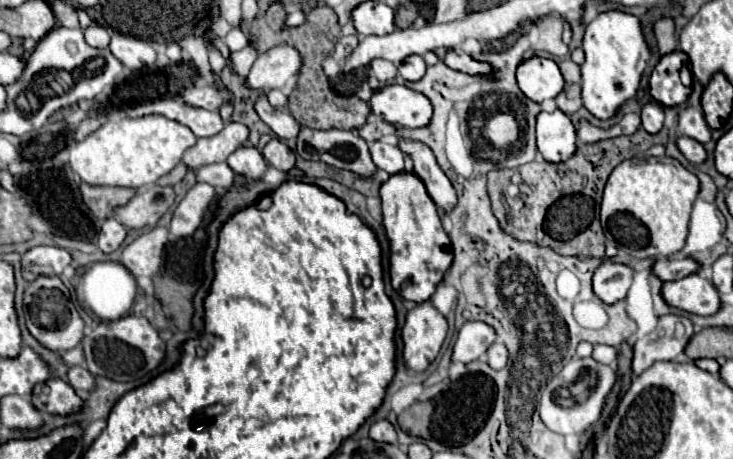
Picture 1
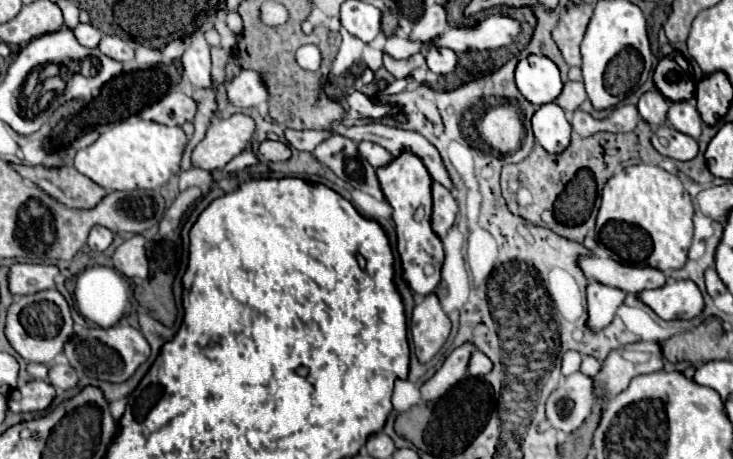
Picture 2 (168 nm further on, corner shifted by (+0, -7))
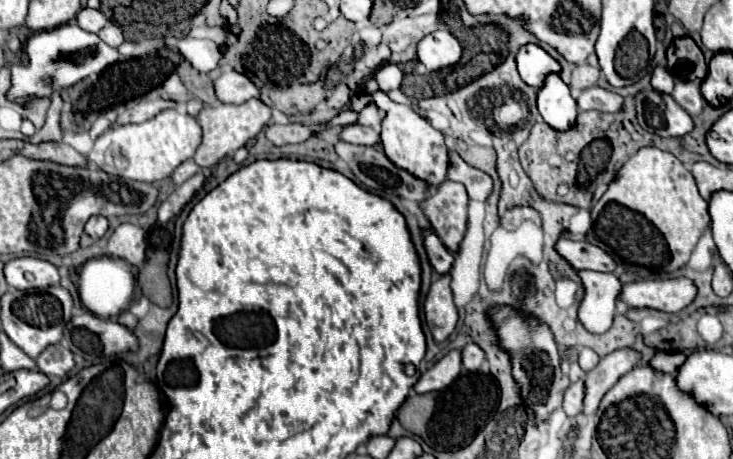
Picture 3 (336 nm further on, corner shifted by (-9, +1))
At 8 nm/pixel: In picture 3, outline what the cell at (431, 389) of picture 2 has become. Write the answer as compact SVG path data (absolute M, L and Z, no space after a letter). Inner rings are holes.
M451 350L439 362L435 362L429 370L425 370L421 374L421 378L413 386L413 390L419 394L443 390L459 376L459 372L461 372L461 354L459 354L459 350Z

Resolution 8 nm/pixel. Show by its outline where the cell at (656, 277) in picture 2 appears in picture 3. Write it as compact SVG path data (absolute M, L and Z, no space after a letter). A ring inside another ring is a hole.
M559 238L555 244L555 250L563 260L569 262L573 270L599 270L599 272L615 270L613 258L589 242L575 242L567 238Z

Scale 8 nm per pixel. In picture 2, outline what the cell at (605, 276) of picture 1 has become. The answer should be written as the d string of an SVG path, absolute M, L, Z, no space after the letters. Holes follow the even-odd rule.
M592 280L588 284L588 326L592 330L602 330L604 326L608 326L614 320L616 310L624 302L624 298L626 294L620 288L604 286Z

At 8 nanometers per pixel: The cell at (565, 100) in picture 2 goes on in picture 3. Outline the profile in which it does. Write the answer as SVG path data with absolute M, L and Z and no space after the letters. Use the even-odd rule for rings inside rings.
M579 64L579 66L575 66L575 70L573 70L573 74L571 74L571 82L569 82L569 86L575 88L575 90L589 88L589 86L595 86L595 84L597 84L599 76L601 76L599 66Z

